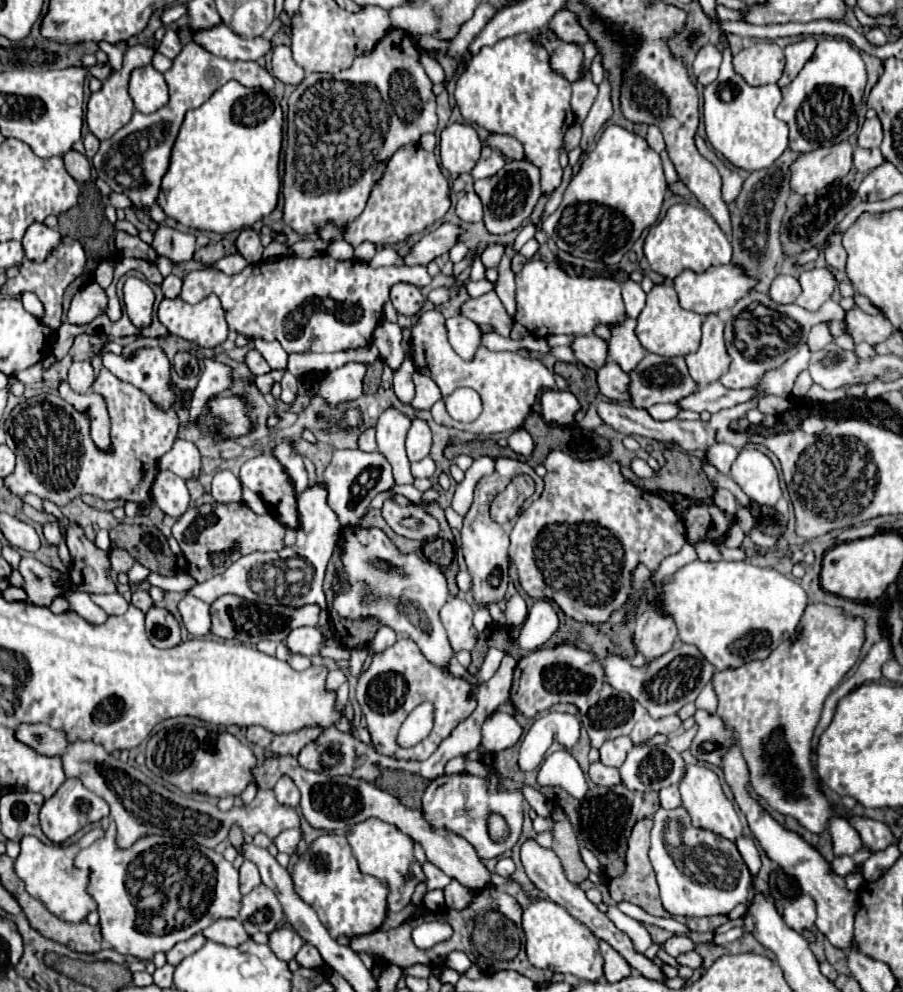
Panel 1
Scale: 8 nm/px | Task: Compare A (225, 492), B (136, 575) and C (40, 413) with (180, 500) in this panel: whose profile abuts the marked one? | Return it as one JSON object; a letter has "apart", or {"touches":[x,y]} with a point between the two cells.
{"A":"apart","B":"apart","C":{"touches":[152,486]}}

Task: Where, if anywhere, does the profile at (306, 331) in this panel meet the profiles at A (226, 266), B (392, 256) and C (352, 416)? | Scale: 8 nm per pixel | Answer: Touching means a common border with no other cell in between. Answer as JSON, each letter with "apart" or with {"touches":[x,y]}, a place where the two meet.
{"A":{"touches":[230,275]},"B":{"touches":[384,265]},"C":"apart"}

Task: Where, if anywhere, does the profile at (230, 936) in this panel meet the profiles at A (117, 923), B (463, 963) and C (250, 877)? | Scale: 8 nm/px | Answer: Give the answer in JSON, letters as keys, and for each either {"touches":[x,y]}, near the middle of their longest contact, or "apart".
{"A":{"touches":[218,919]},"B":"apart","C":"apart"}

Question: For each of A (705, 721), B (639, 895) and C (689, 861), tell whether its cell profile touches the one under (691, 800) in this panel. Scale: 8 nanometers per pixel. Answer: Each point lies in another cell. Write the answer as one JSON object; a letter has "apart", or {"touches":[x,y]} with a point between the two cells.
{"A":{"touches":[704,763]},"B":"apart","C":{"touches":[704,827]}}

